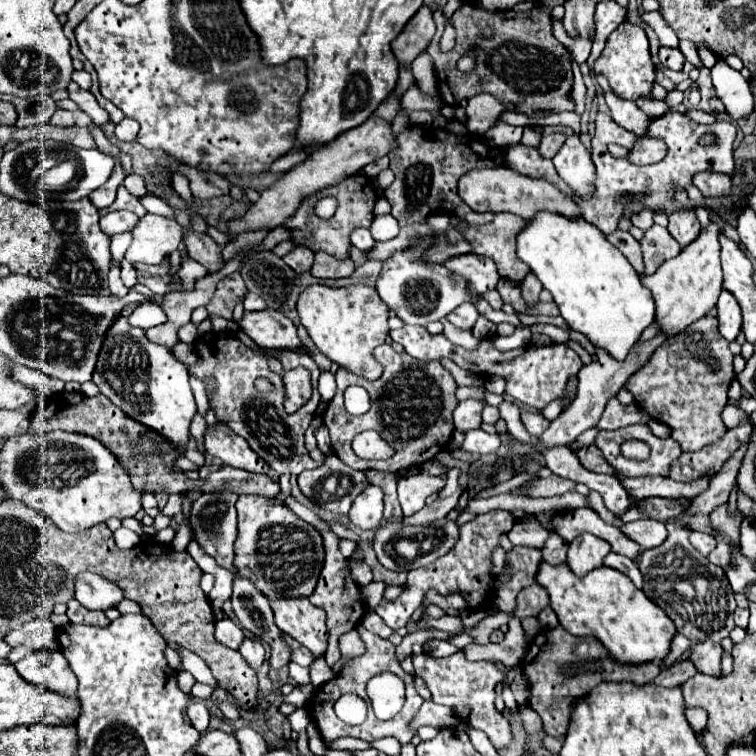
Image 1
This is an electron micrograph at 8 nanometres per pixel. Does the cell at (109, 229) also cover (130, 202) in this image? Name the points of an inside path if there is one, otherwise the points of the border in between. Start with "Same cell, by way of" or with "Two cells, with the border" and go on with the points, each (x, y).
Two cells, with the border (101, 216), (109, 214), (109, 212), (112, 211), (123, 209), (135, 212), (135, 214), (137, 214), (137, 216), (140, 217)

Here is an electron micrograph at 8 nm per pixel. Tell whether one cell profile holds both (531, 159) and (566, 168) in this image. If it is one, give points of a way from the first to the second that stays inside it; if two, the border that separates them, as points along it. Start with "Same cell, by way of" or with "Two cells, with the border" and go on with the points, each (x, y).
Two cells, with the border (552, 159), (557, 174), (559, 174), (559, 176), (567, 183), (567, 186), (572, 190), (571, 196)

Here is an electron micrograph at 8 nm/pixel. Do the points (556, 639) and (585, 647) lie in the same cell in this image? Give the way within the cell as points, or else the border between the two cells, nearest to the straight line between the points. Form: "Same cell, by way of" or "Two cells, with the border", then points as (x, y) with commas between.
Same cell, by way of (570, 658)

